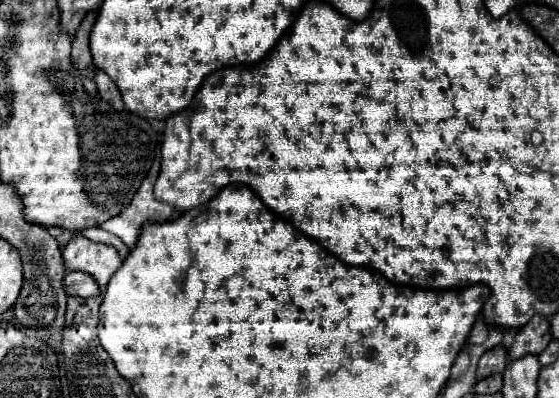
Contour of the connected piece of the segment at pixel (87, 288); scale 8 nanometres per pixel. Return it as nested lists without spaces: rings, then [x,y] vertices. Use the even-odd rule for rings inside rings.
[[[80,271],[66,273],[64,287],[66,287],[68,295],[78,295],[78,297],[96,297],[102,293],[98,283],[94,283],[94,279],[90,279],[90,275],[82,275]]]

